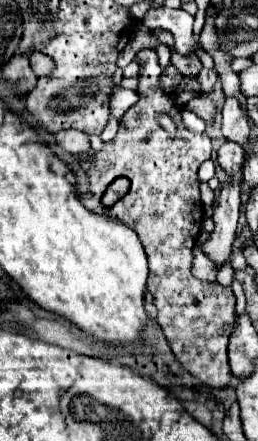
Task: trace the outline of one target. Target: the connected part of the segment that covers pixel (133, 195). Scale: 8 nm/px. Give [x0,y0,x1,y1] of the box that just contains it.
[79,48,235,390]

